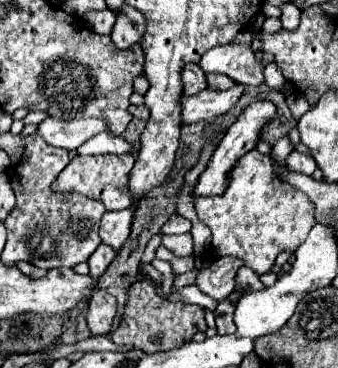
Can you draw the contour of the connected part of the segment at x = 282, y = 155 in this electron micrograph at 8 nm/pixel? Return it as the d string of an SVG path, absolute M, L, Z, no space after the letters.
M289 136L282 137L274 144L272 153L276 157L276 163L279 167L286 165L286 158L293 150Z

